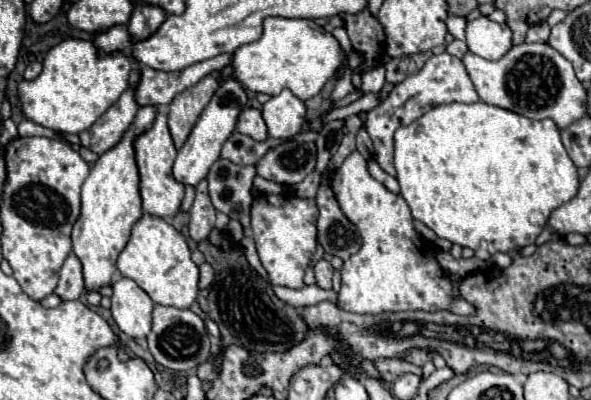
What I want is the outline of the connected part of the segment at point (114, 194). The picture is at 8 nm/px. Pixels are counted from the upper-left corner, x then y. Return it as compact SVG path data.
M154 106L140 108L130 130L112 150L108 150L98 158L98 162L94 162L88 178L82 184L82 212L72 228L72 250L82 262L86 292L100 292L104 286L112 284L112 276L116 272L116 258L130 238L132 224L138 222L142 216L142 202L138 192L138 168L134 160L132 140L146 128L150 128L154 116L156 116Z

